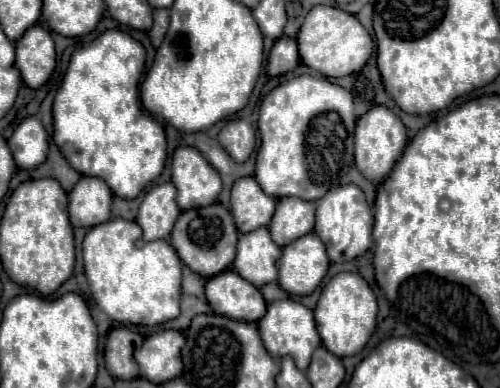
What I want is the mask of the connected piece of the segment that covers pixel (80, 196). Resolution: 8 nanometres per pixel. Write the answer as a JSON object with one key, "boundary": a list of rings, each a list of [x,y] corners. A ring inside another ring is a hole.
{"boundary":[[[82,176],[68,192],[68,212],[72,226],[96,226],[110,218],[112,192],[102,178]]]}

